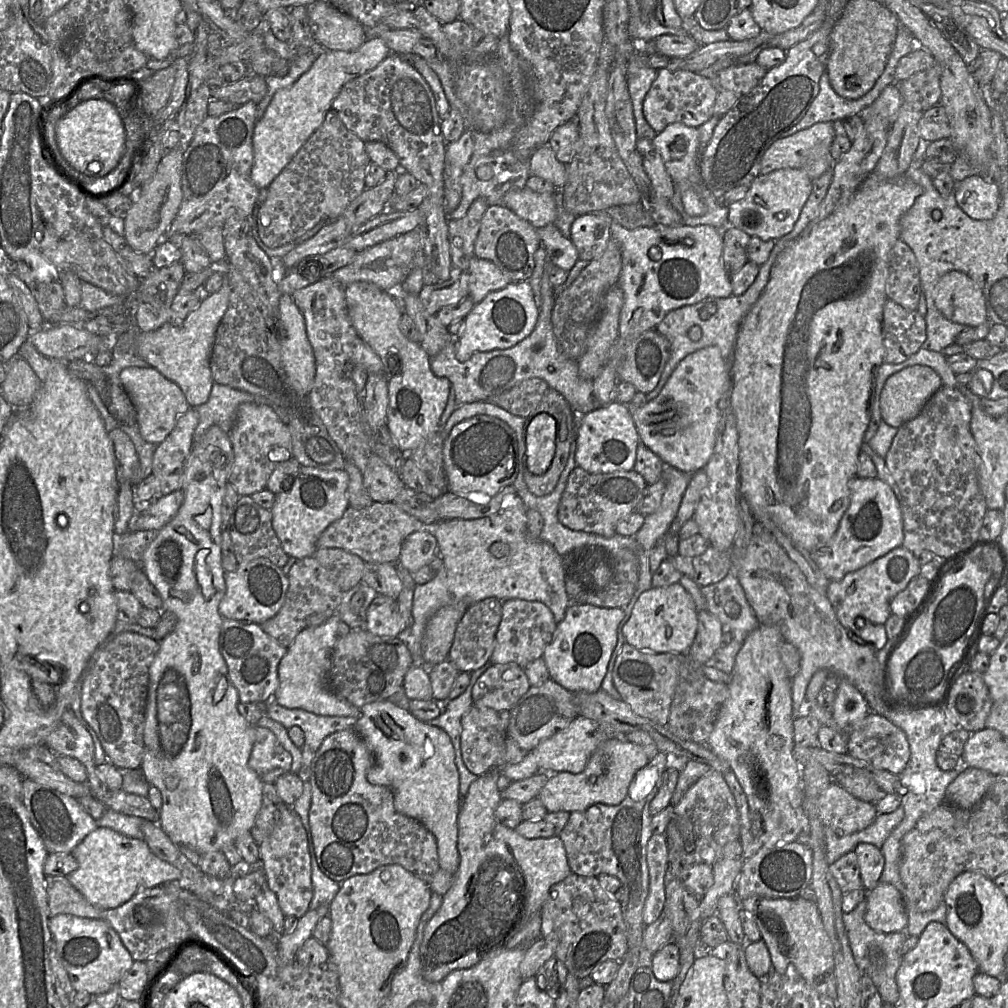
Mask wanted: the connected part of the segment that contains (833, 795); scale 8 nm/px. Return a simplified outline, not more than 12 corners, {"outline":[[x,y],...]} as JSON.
{"outline":[[835,782],[816,800],[823,825],[839,836],[866,829],[874,804]]}

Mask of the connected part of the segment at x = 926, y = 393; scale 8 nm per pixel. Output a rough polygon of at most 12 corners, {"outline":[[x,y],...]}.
{"outline":[[908,366],[885,382],[882,420],[915,418],[943,386],[930,366]]}

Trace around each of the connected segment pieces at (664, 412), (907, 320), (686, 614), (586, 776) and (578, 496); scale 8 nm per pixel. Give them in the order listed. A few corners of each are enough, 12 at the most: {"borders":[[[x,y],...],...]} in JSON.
{"borders":[[[717,346],[629,408],[642,444],[686,473],[713,453],[729,392]],[[887,299],[882,322],[885,361],[899,364],[927,337],[917,310]],[[679,584],[643,592],[626,643],[686,653],[697,610]],[[624,738],[602,742],[580,773],[548,774],[548,812],[617,805],[649,759]],[[576,466],[558,518],[610,538],[646,486],[634,470]]]}

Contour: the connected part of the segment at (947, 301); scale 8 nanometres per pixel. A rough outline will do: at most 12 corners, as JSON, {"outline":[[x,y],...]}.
{"outline":[[949,271],[934,288],[950,321],[988,321],[983,292],[967,274]]}

